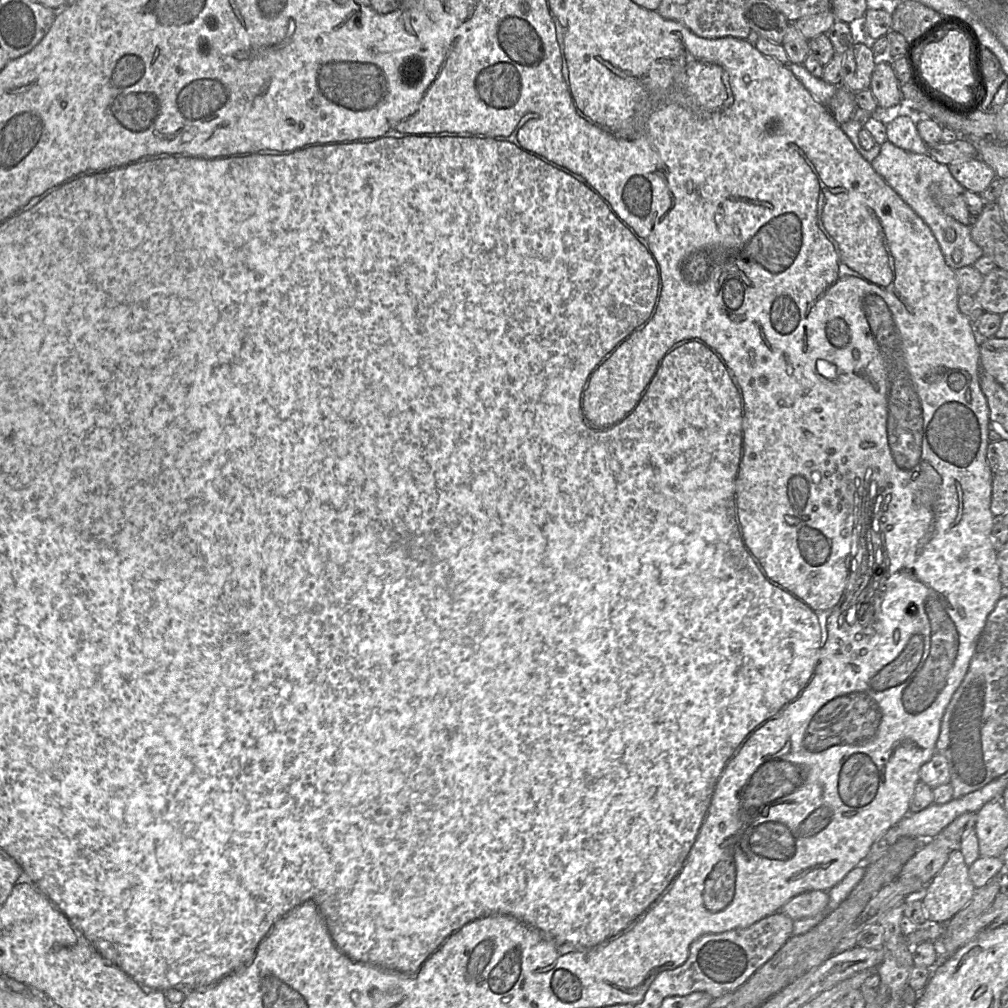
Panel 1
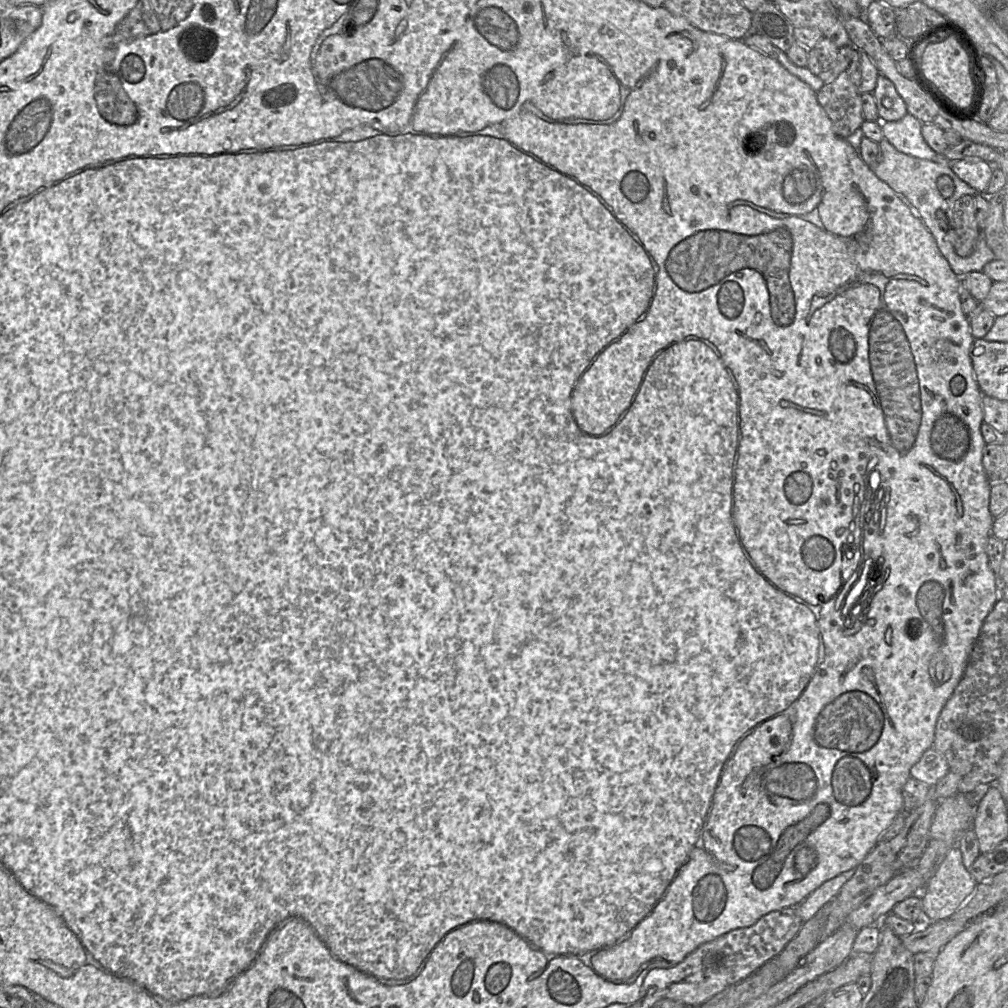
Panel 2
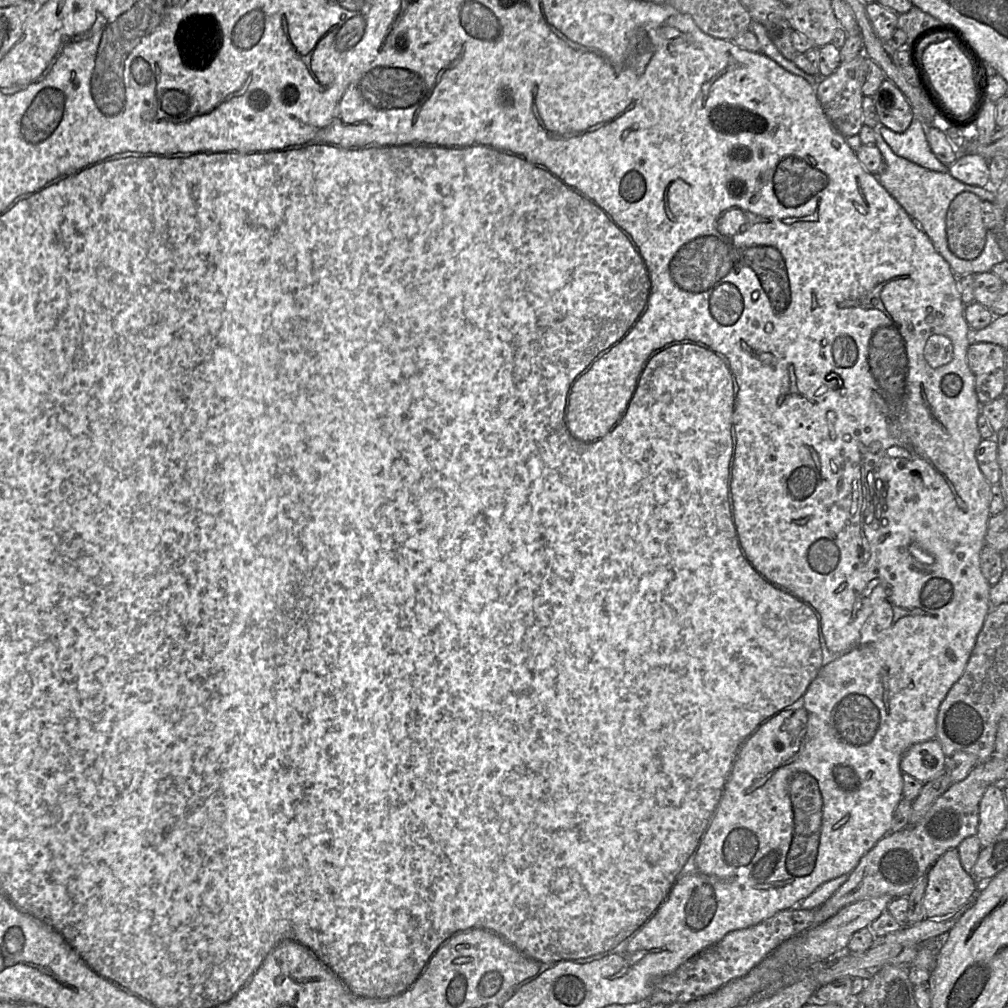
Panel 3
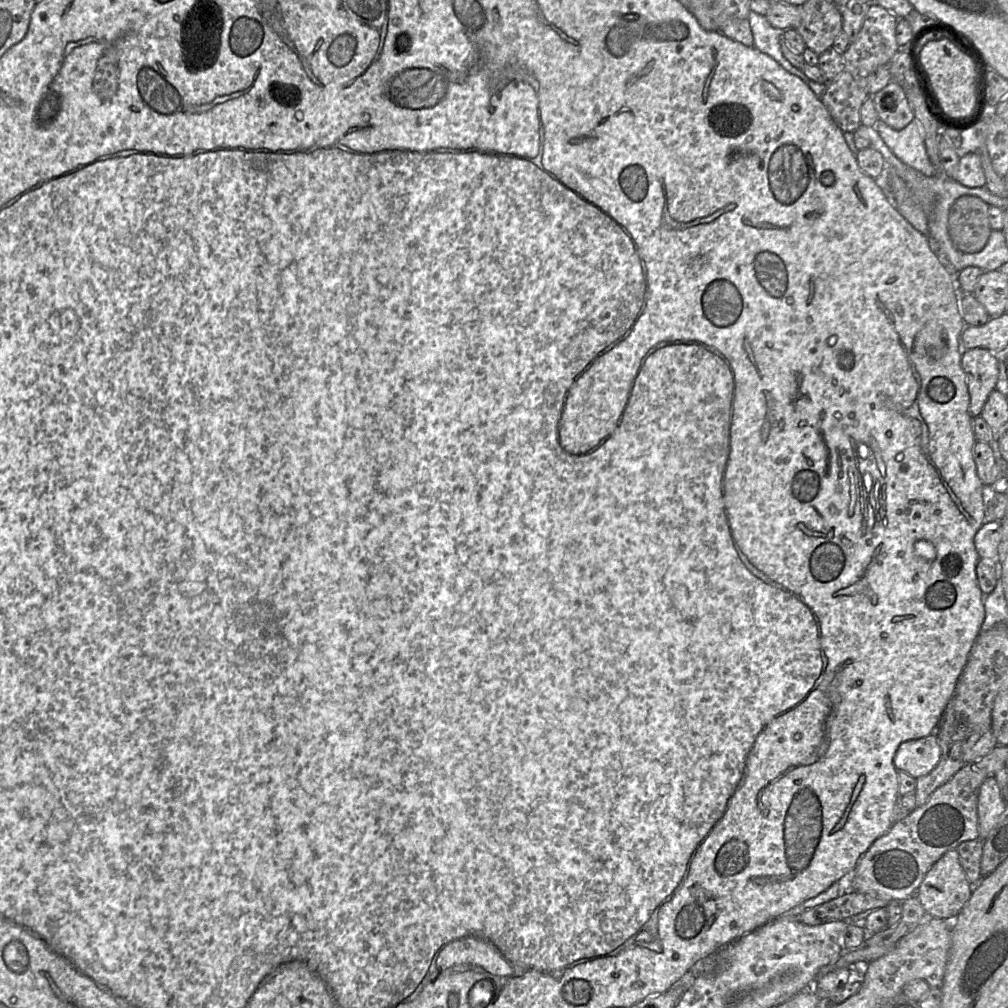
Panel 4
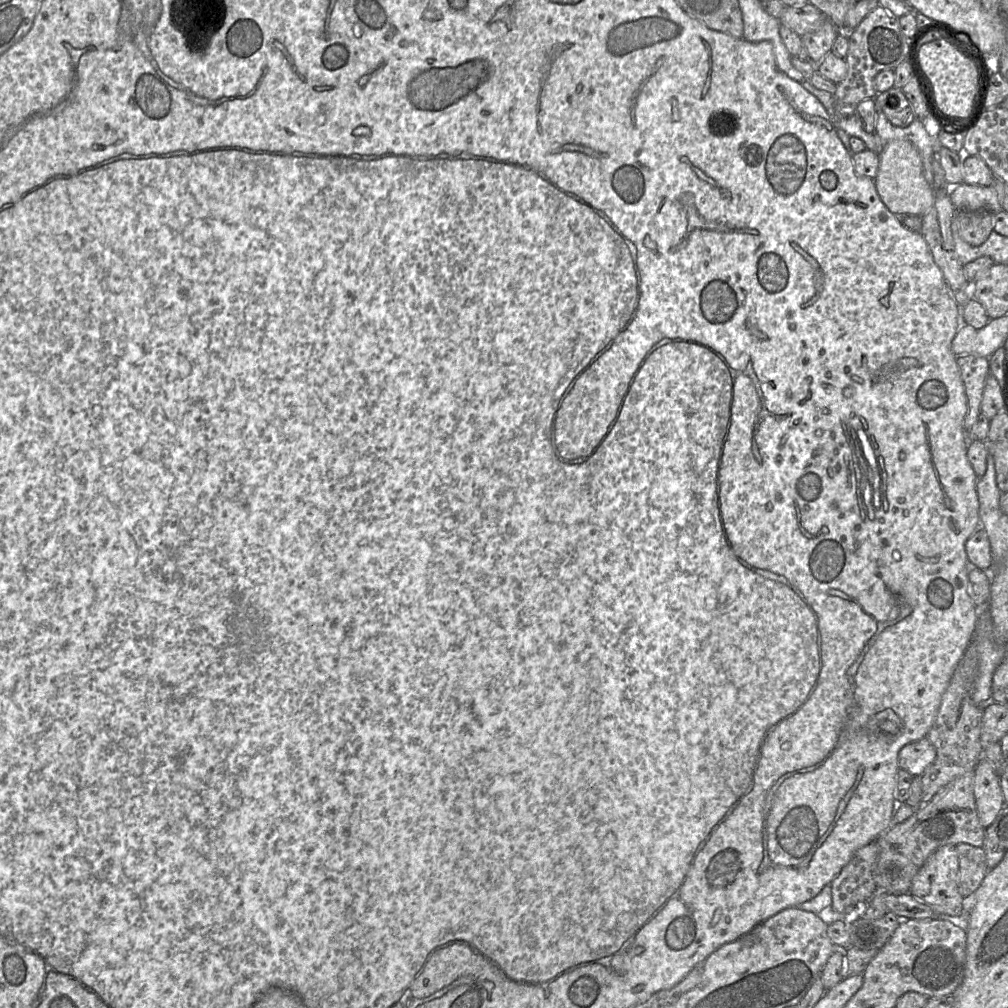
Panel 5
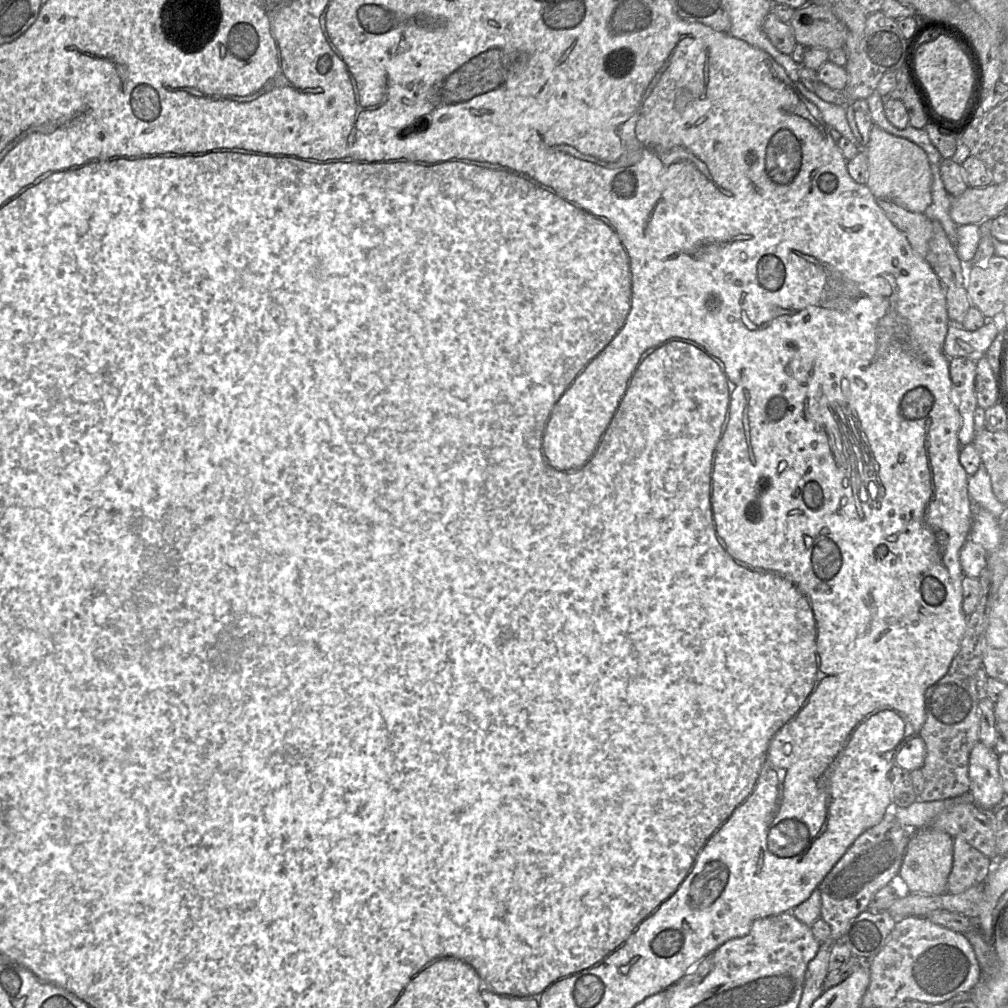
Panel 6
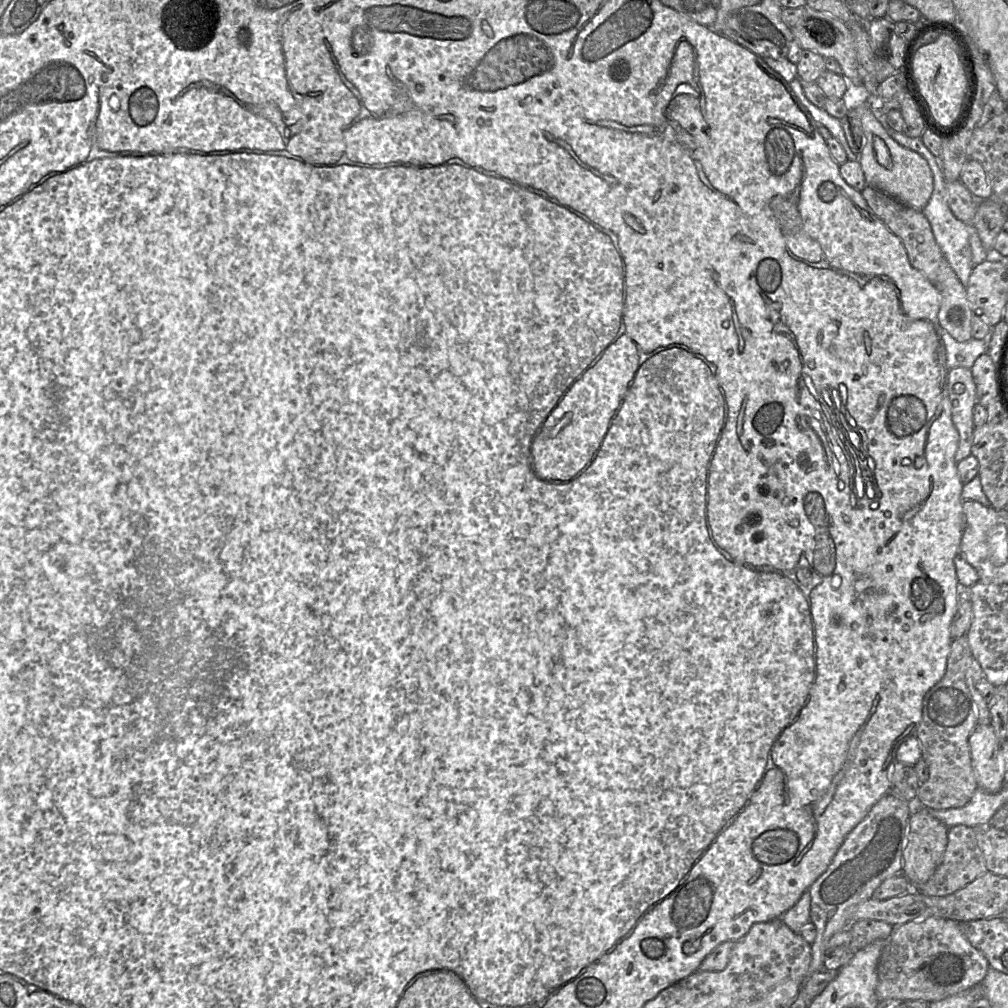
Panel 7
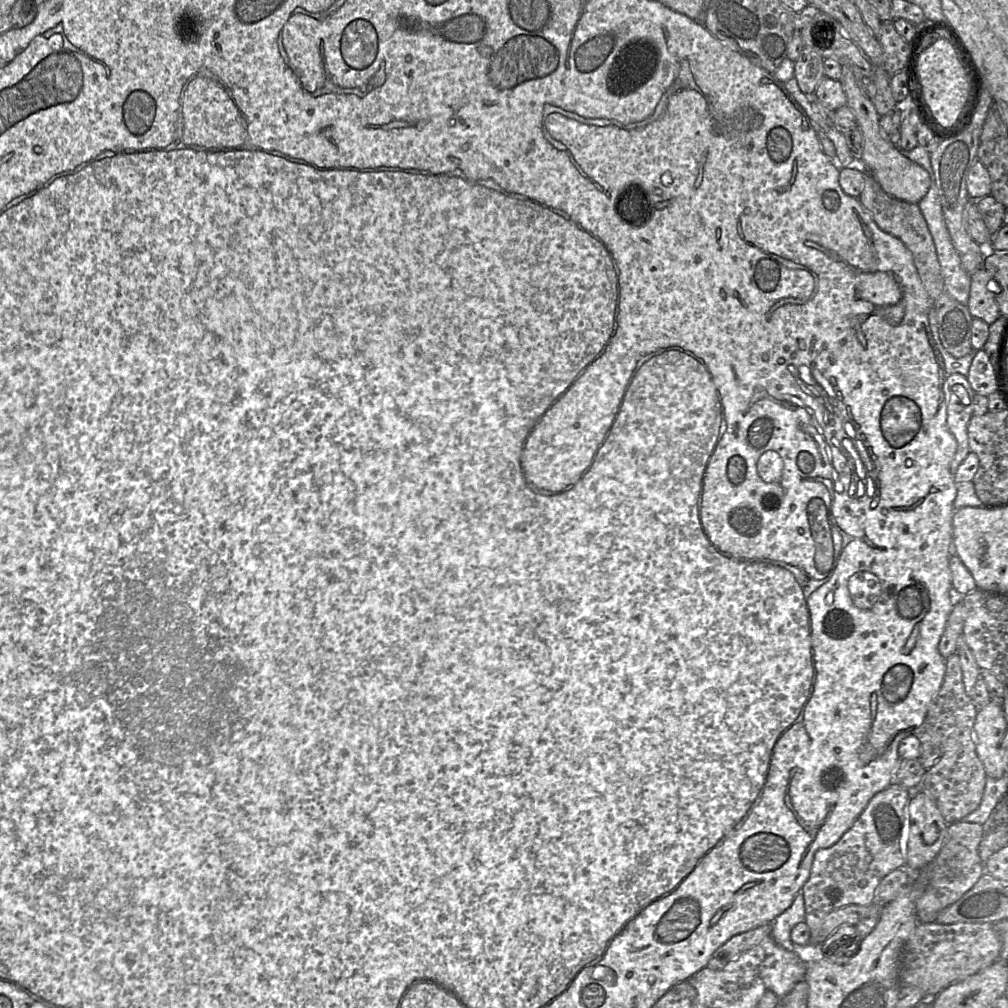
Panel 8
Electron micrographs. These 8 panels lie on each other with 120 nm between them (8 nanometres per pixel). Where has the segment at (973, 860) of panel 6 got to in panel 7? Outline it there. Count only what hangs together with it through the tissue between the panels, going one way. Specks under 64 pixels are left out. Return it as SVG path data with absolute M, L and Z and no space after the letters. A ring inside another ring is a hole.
M955 825L948 829L947 845L942 862L926 883L913 888L926 896L947 896L965 887L987 871L974 827Z

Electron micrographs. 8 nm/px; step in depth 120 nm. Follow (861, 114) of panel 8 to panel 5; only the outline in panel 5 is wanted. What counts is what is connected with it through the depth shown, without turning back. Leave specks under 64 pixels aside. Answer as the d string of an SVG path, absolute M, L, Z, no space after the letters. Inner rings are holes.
M910 141L885 143L879 154L879 168L874 182L882 202L897 216L923 216L934 202L934 189L926 181L921 156Z

